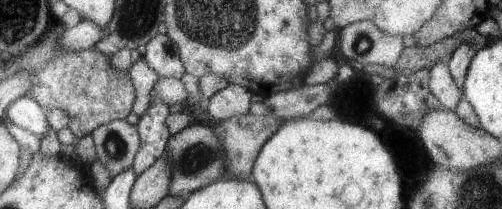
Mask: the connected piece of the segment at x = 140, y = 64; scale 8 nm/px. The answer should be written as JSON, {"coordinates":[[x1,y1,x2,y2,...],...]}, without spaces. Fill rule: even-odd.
{"coordinates":[[142,58,136,61,129,71,130,80,134,85,134,103,132,103,132,112,138,117,148,109,151,90,158,81,158,75,152,69,146,59]]}

